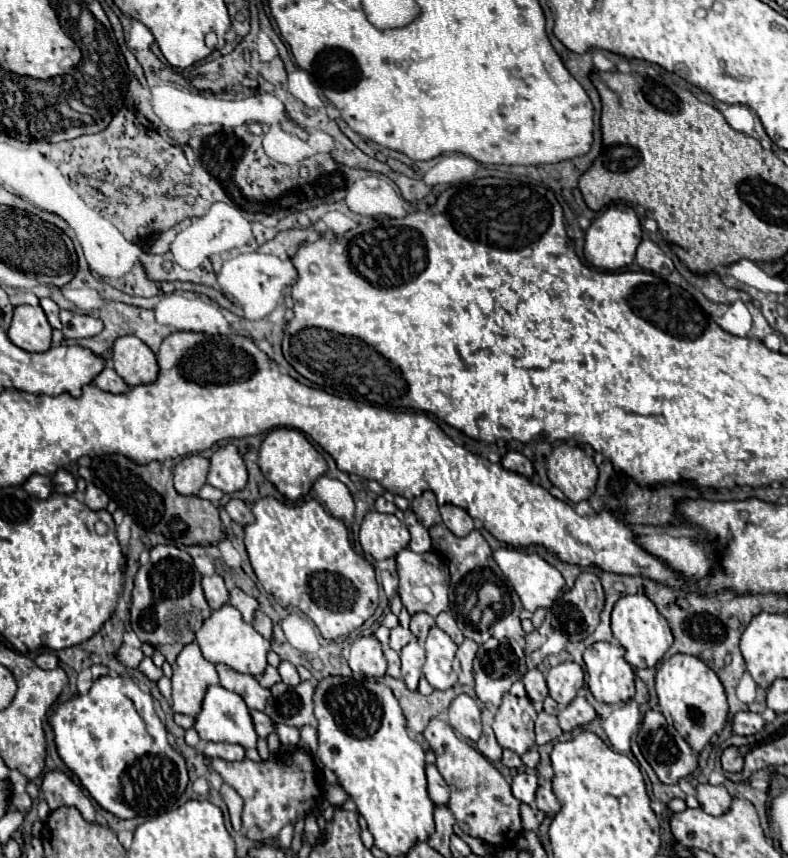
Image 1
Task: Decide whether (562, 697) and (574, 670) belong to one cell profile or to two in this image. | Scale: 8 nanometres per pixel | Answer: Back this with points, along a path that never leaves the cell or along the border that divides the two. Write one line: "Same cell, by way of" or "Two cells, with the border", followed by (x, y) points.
Same cell, by way of (569, 684)

